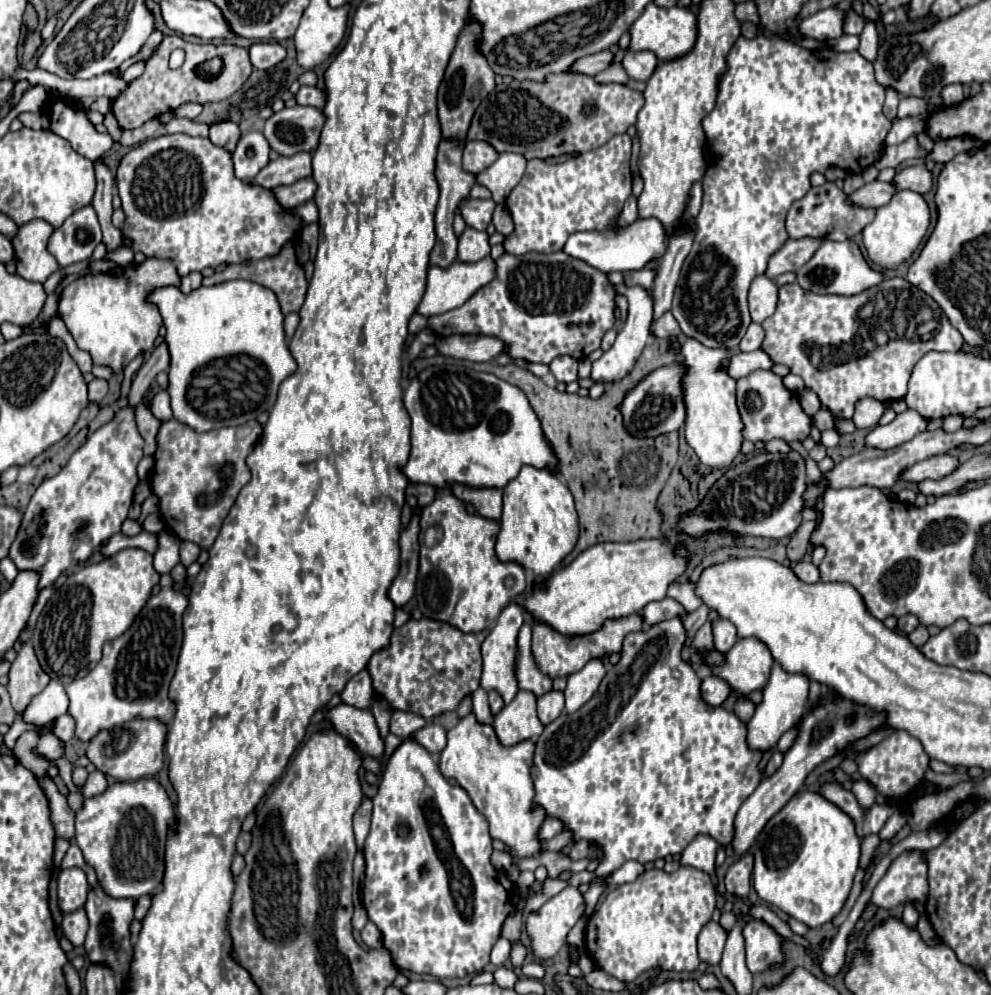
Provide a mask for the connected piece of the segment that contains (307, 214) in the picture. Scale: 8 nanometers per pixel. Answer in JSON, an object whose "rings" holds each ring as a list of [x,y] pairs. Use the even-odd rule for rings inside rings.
{"rings":[[[306,201],[296,209],[296,215],[300,217],[302,225],[310,225],[318,221],[318,207],[314,201]]]}

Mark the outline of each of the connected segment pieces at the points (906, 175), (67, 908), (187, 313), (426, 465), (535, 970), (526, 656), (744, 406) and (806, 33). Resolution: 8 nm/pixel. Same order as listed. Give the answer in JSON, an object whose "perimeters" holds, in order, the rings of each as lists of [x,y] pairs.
{"perimeters":[[[[912,165],[894,175],[892,185],[896,189],[910,189],[916,193],[926,193],[932,187],[932,175],[924,165]]],[[[80,867],[64,869],[58,877],[58,903],[64,913],[76,911],[84,905],[88,895],[86,873]]],[[[242,279],[198,287],[188,295],[178,287],[164,287],[152,293],[150,301],[158,305],[168,331],[168,393],[172,397],[174,419],[192,427],[196,433],[206,433],[220,427],[244,425],[274,407],[278,387],[296,371],[296,361],[286,345],[284,315],[278,299],[268,287]]],[[[458,365],[428,367],[410,381],[404,391],[404,407],[412,419],[412,451],[402,473],[412,483],[428,483],[432,487],[464,483],[470,487],[502,489],[520,473],[522,465],[556,469],[556,457],[552,457],[552,449],[548,449],[548,441],[540,433],[540,421],[532,413],[528,399],[518,387],[492,373],[478,373]]],[[[532,961],[532,963],[526,963],[526,965],[522,967],[522,973],[524,973],[526,977],[542,979],[542,977],[544,977],[544,973],[546,973],[546,965],[544,965],[544,963],[540,963],[540,961]]],[[[526,621],[518,633],[518,653],[516,653],[516,681],[520,689],[532,691],[534,695],[546,693],[552,689],[552,679],[538,669],[538,663],[532,653],[532,625]]],[[[754,371],[746,377],[742,377],[738,381],[738,409],[742,415],[742,437],[756,443],[756,441],[768,441],[768,439],[784,439],[784,441],[802,441],[808,433],[810,433],[810,423],[812,419],[802,411],[798,397],[794,393],[790,393],[784,385],[782,385],[782,377],[774,375],[772,371]]],[[[828,7],[822,9],[818,13],[814,13],[812,17],[806,17],[800,21],[798,25],[798,33],[802,37],[812,37],[818,41],[830,41],[840,37],[840,29],[842,29],[842,21],[840,21],[840,9],[836,7]]]]}

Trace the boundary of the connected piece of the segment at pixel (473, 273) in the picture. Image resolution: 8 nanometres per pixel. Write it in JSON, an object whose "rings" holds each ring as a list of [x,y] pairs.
{"rings":[[[484,257],[476,263],[460,263],[454,261],[450,267],[440,269],[440,267],[430,267],[428,269],[428,283],[426,283],[426,293],[418,305],[418,313],[424,317],[430,315],[440,315],[446,313],[450,309],[460,307],[468,297],[472,297],[472,293],[476,293],[476,289],[484,287],[488,281],[492,281],[494,277],[494,261],[492,257]]]}

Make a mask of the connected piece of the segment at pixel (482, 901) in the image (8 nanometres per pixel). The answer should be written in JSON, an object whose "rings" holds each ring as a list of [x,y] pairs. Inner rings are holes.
{"rings":[[[406,737],[388,759],[372,803],[372,827],[364,843],[364,907],[370,921],[382,931],[384,947],[402,971],[430,973],[440,979],[478,973],[490,963],[490,949],[500,937],[502,923],[516,911],[520,899],[514,891],[516,885],[490,863],[488,823],[480,817],[468,793],[460,785],[450,785],[436,769],[434,757],[412,737]]]}

